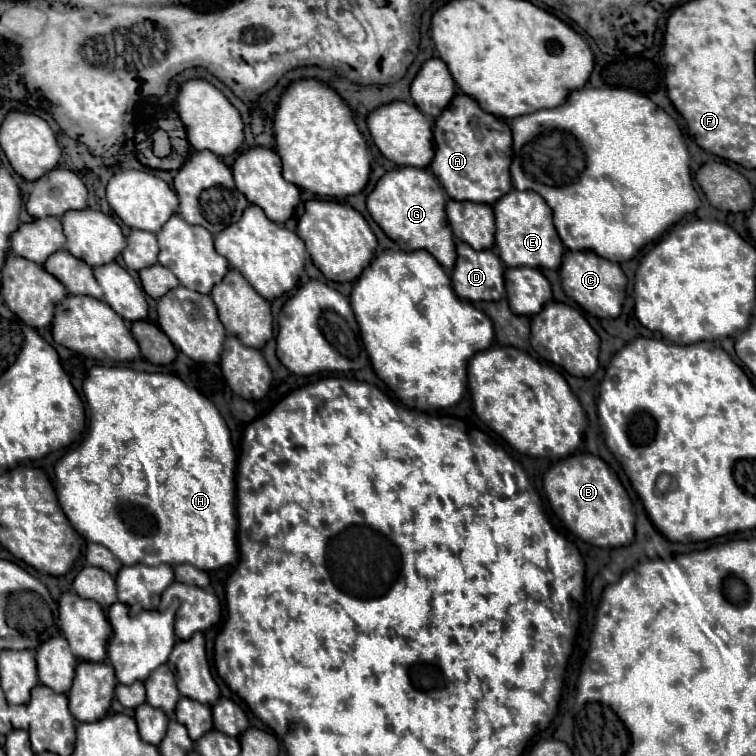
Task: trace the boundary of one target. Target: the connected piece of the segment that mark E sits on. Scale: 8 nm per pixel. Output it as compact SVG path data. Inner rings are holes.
M511 190L505 198L497 200L493 206L495 212L495 244L499 256L507 266L529 266L529 268L551 268L559 270L563 260L563 242L553 226L553 212L547 202L537 192L519 192Z

